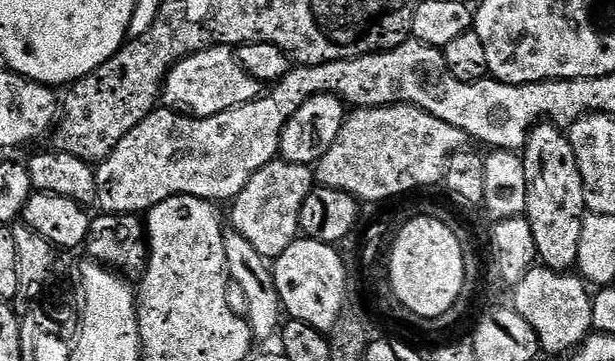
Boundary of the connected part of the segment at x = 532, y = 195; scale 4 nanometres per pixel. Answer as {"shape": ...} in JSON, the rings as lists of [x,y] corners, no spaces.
{"shape":[[[543,120],[530,129],[520,153],[524,180],[528,182],[528,204],[524,216],[532,224],[538,262],[549,270],[573,271],[578,265],[582,220],[588,213],[576,152],[569,137],[559,127]]]}

